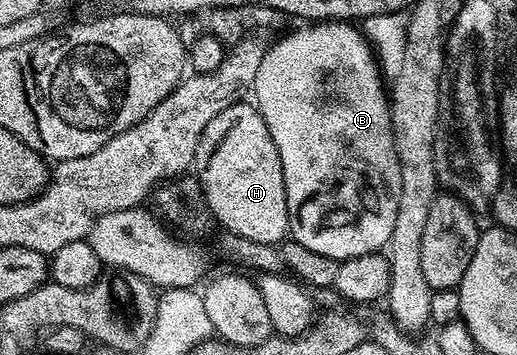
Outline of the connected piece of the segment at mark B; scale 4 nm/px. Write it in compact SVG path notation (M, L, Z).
M324 19L319 23L308 23L303 27L305 29L296 29L293 33L285 35L281 41L276 41L272 46L267 46L264 49L264 58L258 63L258 71L255 79L252 80L252 88L250 90L251 96L254 98L254 104L258 112L262 115L262 119L266 123L266 128L270 131L270 139L274 139L274 143L278 147L278 159L282 159L282 179L284 180L284 187L286 189L286 207L288 208L288 232L291 240L302 243L302 247L310 247L310 251L318 251L318 255L326 255L330 259L342 262L351 257L358 255L366 255L367 253L379 253L387 246L390 235L394 231L394 215L398 215L398 203L396 202L396 194L398 192L398 182L400 180L400 161L396 157L396 144L392 138L392 110L389 109L390 97L386 92L385 86L382 84L382 73L378 68L377 59L374 56L373 50L370 48L369 42L366 40L365 34L359 28L357 30L355 24L349 23L344 19Z

